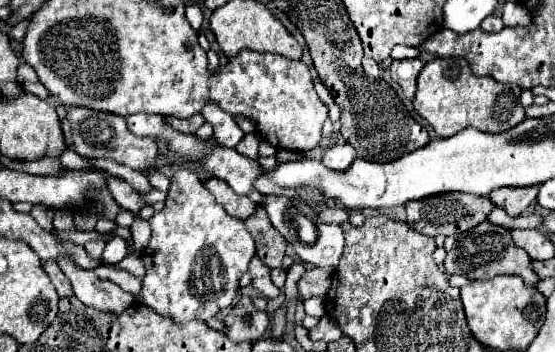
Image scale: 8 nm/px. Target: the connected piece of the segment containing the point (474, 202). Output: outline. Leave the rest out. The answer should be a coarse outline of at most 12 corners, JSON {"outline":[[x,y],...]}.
{"outline":[[477,194],[407,202],[407,224],[425,236],[467,232],[495,208]]}

